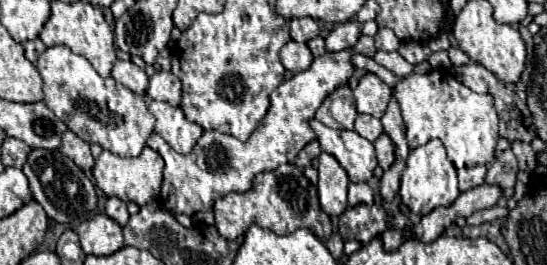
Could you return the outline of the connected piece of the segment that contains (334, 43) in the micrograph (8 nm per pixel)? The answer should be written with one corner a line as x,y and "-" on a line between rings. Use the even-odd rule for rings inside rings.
342,22
326,36
326,52
340,52
354,48
360,38
360,22

